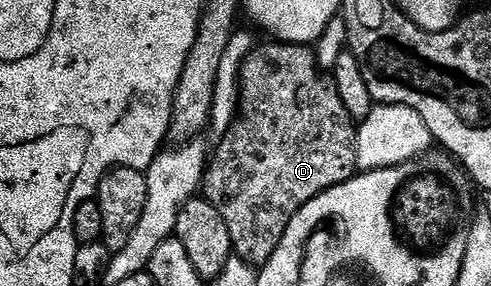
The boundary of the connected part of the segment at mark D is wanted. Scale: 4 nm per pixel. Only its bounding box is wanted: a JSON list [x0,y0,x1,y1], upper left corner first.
[203,42,358,270]

